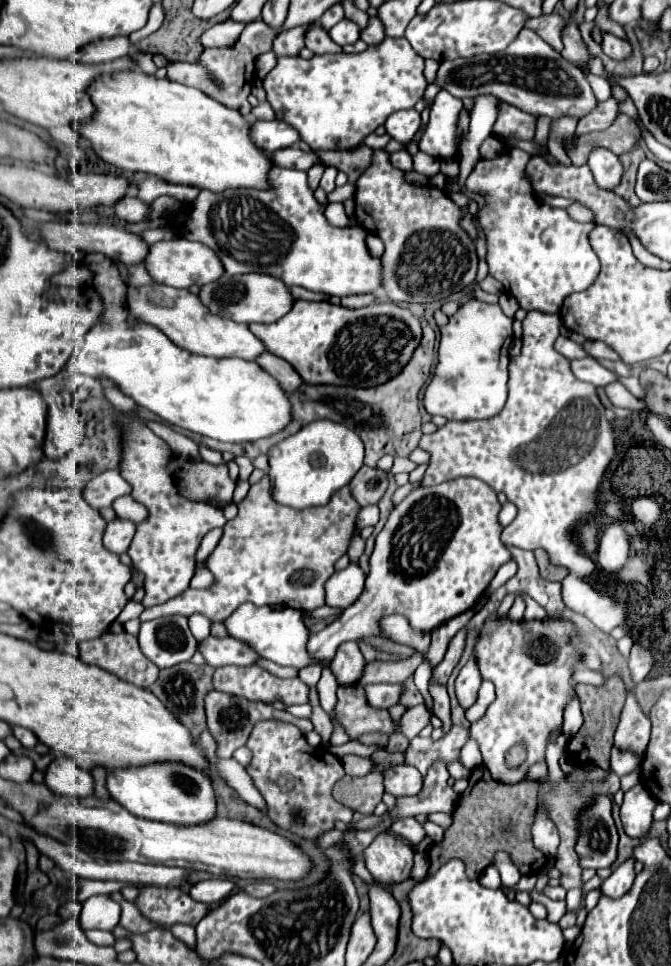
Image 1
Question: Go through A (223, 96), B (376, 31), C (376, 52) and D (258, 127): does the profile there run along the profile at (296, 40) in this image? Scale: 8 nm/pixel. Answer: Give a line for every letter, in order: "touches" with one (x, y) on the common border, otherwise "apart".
A: touches (273, 41)
B: apart
C: touches (288, 55)
D: apart

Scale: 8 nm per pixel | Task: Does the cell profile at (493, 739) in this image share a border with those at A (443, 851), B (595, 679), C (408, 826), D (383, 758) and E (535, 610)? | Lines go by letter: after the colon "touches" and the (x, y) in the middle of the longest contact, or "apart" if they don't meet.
A: touches (496, 780)
B: touches (573, 675)
C: apart
D: apart
E: touches (535, 619)

